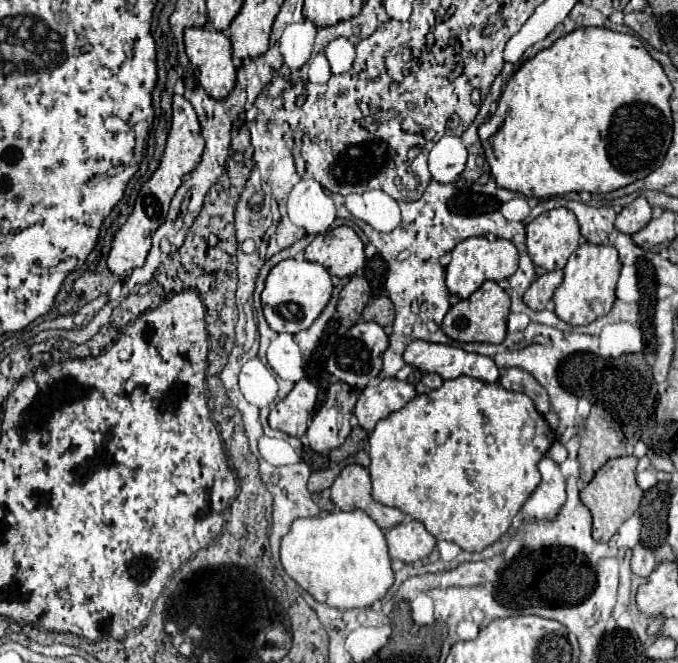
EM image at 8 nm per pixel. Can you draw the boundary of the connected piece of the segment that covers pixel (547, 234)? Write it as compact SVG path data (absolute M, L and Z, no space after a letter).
M568 208L544 212L526 226L528 254L536 266L546 270L564 268L568 256L576 252L578 240L578 220Z

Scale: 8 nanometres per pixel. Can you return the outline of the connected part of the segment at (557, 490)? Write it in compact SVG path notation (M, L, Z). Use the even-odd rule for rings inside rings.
M546 456L540 460L538 470L542 474L542 482L522 508L522 522L554 520L566 502L566 478L558 464Z

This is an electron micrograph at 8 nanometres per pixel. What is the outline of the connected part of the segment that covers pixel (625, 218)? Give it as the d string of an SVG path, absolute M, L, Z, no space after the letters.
M638 196L632 200L616 218L614 226L624 234L636 234L644 224L648 224L652 218L652 208L644 196Z

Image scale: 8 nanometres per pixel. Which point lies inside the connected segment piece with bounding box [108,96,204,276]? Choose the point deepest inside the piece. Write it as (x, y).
(185, 145)

